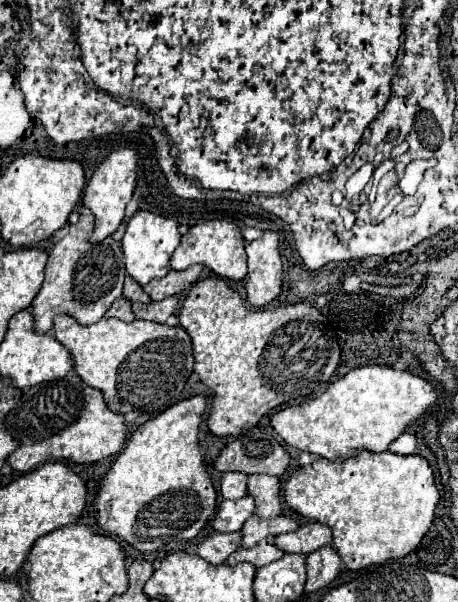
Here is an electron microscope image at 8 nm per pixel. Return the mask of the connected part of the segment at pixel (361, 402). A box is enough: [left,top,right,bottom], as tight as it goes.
[270,366,436,462]

